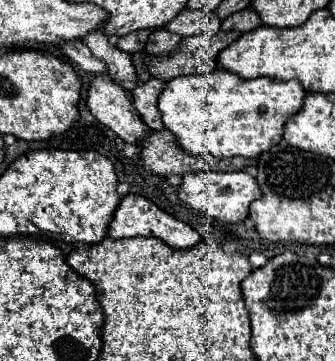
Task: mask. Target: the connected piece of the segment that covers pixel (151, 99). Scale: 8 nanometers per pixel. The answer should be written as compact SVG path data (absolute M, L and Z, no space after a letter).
M150 79L150 81L146 81L146 83L136 85L136 89L130 93L138 115L142 117L142 121L144 121L152 131L164 129L162 117L160 117L160 111L158 111L158 97L160 97L162 89L164 89L164 81L160 81L160 79Z

